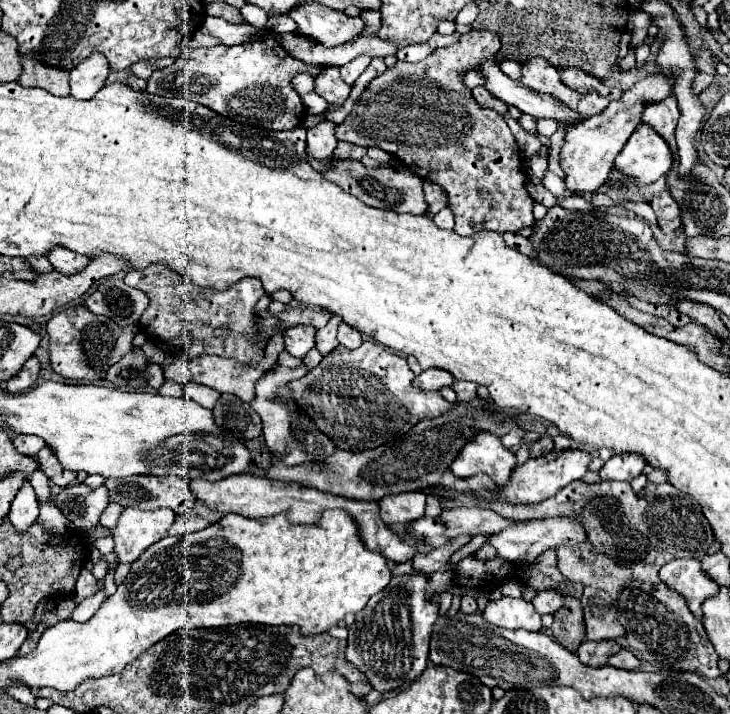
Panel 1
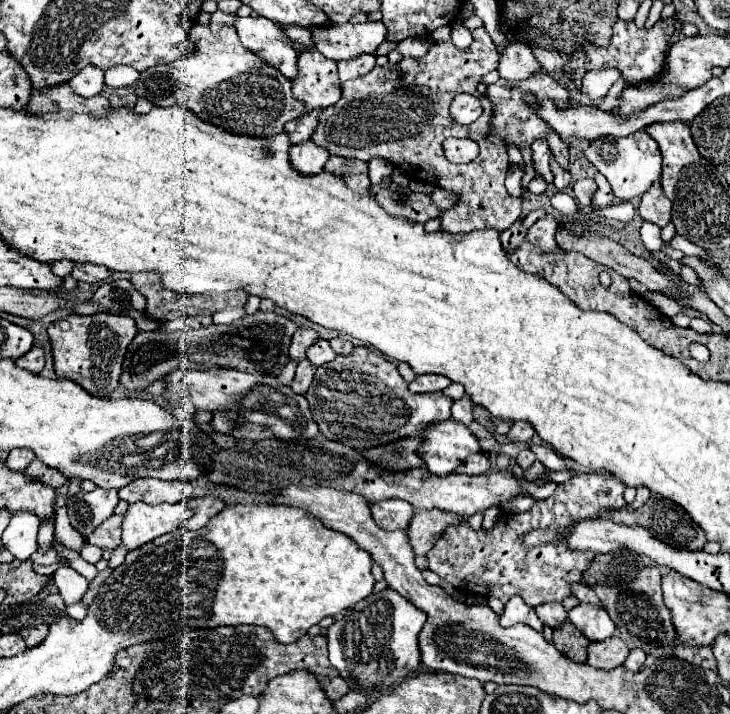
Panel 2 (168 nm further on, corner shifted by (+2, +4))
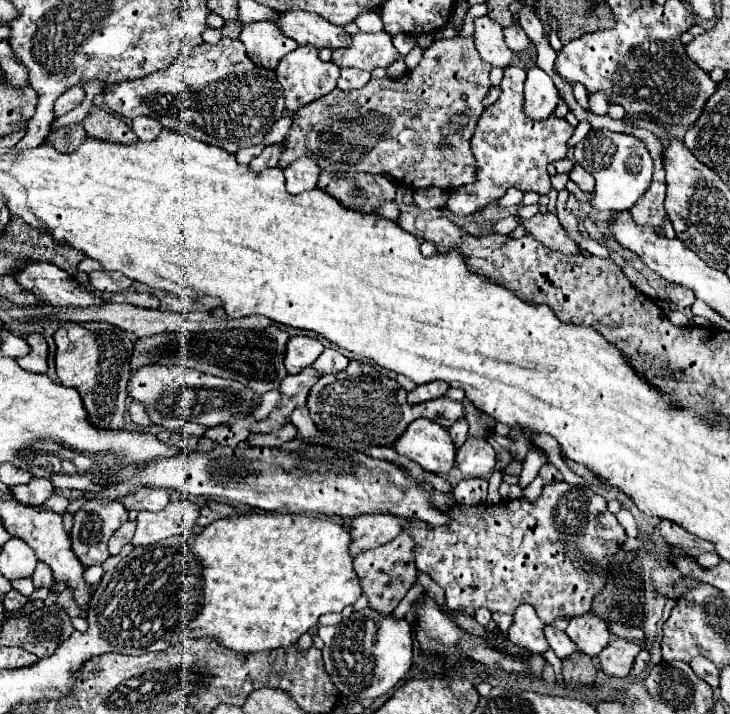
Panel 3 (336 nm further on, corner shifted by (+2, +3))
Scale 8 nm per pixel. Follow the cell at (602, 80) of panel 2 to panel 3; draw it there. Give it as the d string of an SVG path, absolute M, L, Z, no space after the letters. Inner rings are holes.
M595 93L595 95L589 97L589 111L595 113L595 115L607 115L609 105L607 105L603 93Z

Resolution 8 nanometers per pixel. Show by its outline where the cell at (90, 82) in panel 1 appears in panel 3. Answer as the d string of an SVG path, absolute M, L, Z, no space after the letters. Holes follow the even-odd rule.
M75 85L75 87L71 87L71 89L67 89L57 101L55 101L55 117L61 117L61 115L65 115L65 113L69 113L71 109L75 109L81 101L83 101L83 97L85 97L85 91L83 91L83 87L81 85Z

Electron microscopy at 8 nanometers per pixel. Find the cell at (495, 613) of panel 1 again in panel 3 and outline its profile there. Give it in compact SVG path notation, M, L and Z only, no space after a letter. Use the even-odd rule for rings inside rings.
M521 605L517 613L513 615L513 625L509 627L507 637L521 649L527 649L531 653L543 655L549 649L549 643L543 635L545 623L537 617L535 609L531 605Z

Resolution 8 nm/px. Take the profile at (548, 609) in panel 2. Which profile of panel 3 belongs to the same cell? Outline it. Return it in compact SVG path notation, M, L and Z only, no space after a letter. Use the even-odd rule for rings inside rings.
M547 625L547 627L545 627L545 637L547 637L551 649L555 651L555 655L557 655L559 659L569 659L571 655L575 655L575 653L579 651L577 645L567 637L567 633L555 629L553 625Z

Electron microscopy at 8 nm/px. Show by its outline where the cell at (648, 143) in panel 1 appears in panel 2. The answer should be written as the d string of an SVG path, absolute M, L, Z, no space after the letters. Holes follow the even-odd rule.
M645 130L633 132L623 138L615 138L611 142L605 138L595 140L583 150L583 154L609 180L613 194L619 200L629 200L629 198L645 194L651 188L651 184L661 176L661 150L657 148L657 142Z

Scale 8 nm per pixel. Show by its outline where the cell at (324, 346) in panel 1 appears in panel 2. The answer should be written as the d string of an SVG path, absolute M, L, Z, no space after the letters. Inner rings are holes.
M319 338L315 344L311 344L307 348L307 358L311 360L313 366L321 366L325 362L331 362L331 360L335 360L335 356L337 354L333 352L333 348L329 346L329 340L325 340L325 338Z

